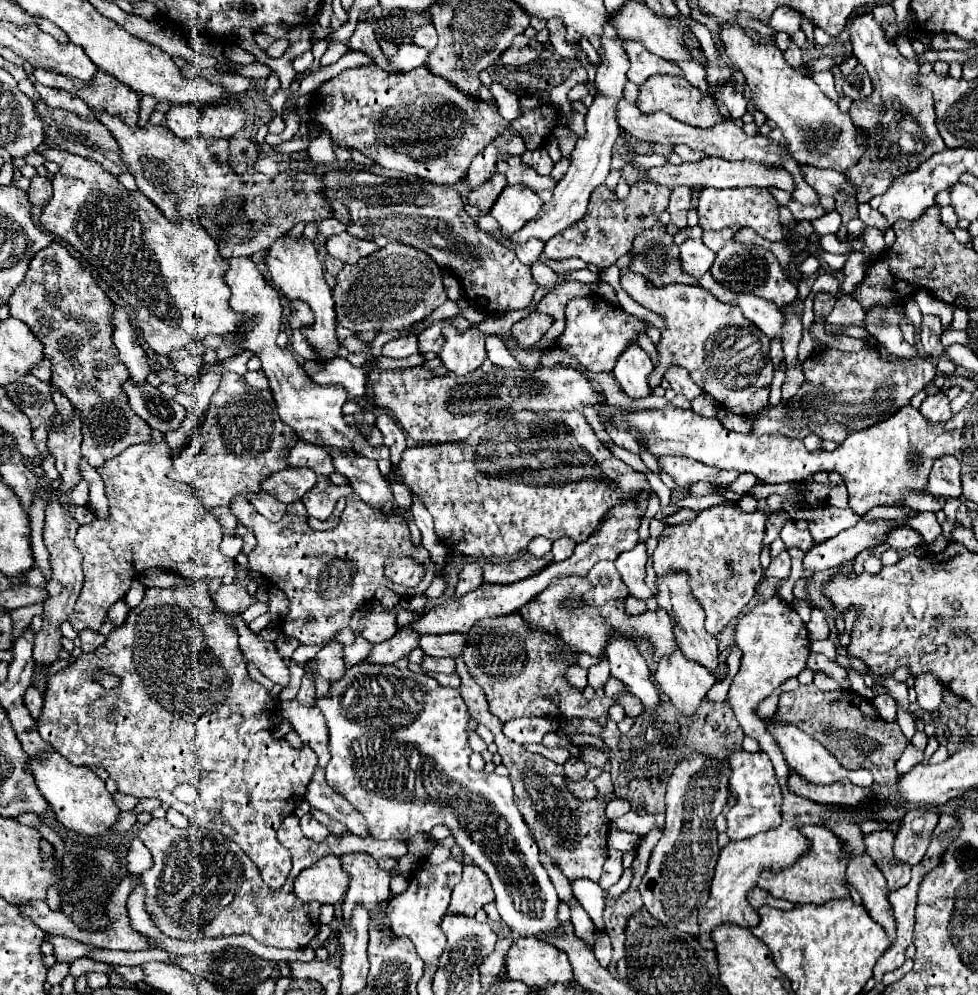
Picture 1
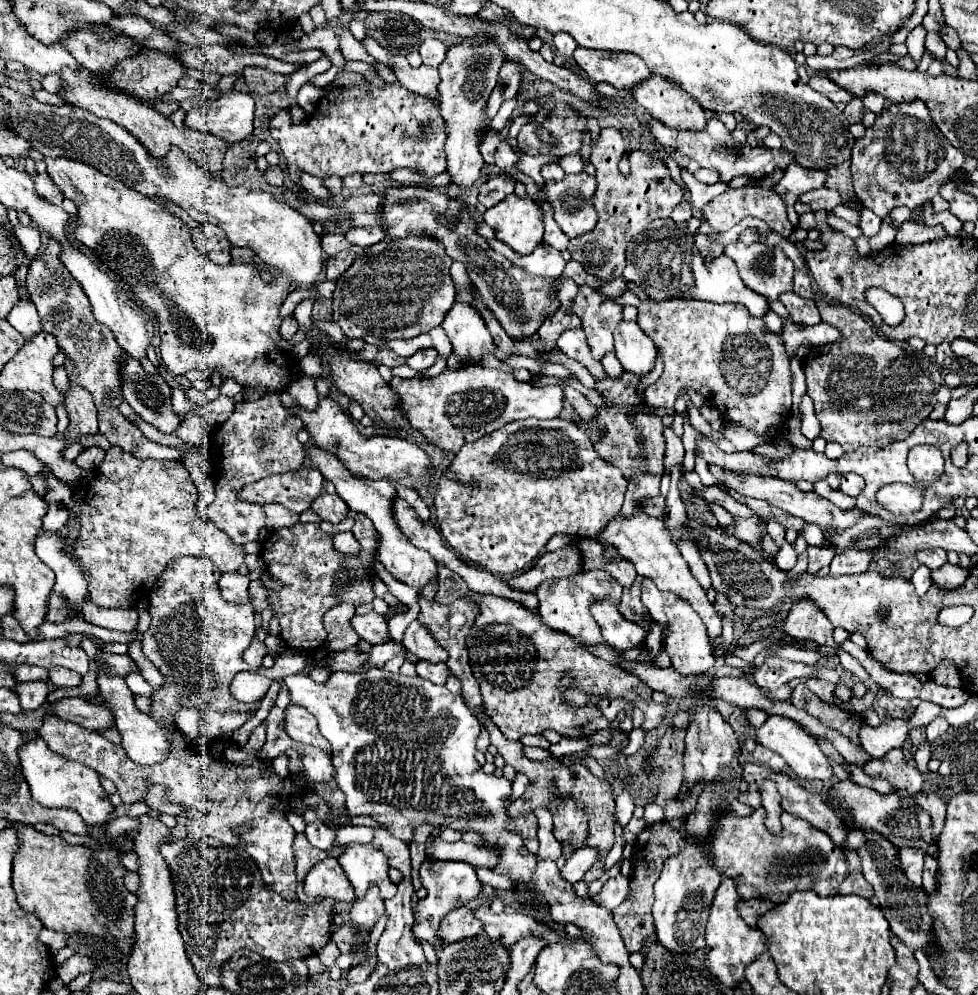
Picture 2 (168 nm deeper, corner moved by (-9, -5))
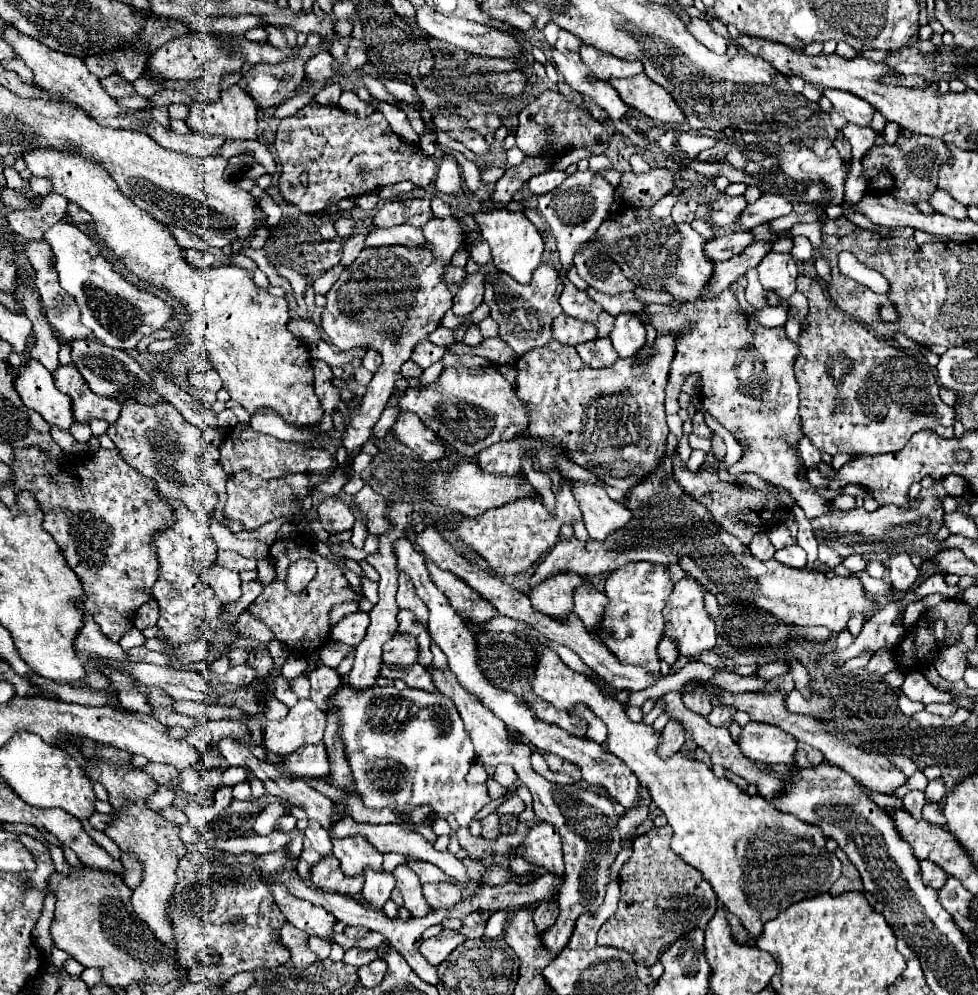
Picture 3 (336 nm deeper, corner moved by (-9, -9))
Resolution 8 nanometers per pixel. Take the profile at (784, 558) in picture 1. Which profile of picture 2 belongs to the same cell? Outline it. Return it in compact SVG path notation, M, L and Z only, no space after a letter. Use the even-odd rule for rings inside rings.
M784 542L784 544L780 546L780 550L778 550L778 554L774 556L776 566L778 566L780 570L784 570L784 572L792 570L794 564L796 564L796 560L798 560L798 552L794 550L794 546L792 546L790 542Z

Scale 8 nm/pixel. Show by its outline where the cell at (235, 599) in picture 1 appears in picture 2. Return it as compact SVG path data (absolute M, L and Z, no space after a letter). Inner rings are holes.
M232 572L232 574L220 576L218 590L220 590L224 600L236 602L236 604L246 604L248 602L248 584L250 584L248 576Z

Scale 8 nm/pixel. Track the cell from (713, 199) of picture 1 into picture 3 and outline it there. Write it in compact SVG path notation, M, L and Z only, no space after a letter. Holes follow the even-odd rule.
M722 194L710 206L712 206L712 212L710 212L710 218L708 218L710 226L726 228L726 226L732 226L734 222L738 222L738 218L744 212L744 208L748 206L748 202L746 202L746 196L726 196L726 194Z

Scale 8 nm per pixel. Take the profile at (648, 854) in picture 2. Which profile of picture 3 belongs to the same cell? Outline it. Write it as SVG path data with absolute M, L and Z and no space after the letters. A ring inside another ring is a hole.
M670 826L654 828L642 836L636 836L632 858L620 872L618 912L608 918L598 932L598 944L624 948L642 966L652 966L656 958L670 946L670 942L682 934L694 928L706 928L718 906L716 894L702 874L674 854L670 848L670 836ZM654 872L658 876L654 876Z

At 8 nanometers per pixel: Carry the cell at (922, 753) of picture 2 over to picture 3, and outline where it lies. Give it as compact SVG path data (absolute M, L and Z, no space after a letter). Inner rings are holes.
M926 800L924 808L922 808L922 818L924 818L924 820L928 820L930 824L944 826L944 816L942 816L942 812L940 812L940 808L938 808L938 804L936 804L936 802Z

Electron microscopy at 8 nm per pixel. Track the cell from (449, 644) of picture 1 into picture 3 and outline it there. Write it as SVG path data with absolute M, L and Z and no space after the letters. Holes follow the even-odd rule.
M396 632L392 636L392 640L388 640L384 644L384 662L386 664L414 664L420 656L420 648L418 642L412 634L406 632Z

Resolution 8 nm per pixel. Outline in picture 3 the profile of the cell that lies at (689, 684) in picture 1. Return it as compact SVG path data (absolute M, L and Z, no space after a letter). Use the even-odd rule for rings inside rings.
M686 576L674 586L670 598L666 600L662 614L664 614L664 622L666 622L664 624L664 636L668 636L670 640L676 642L678 652L682 656L696 658L700 652L716 646L714 622L710 620L710 616L704 610L704 592L702 592L702 586L694 578Z

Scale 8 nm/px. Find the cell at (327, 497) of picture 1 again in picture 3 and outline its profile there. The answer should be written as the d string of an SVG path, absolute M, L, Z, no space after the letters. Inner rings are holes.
M330 496L324 502L320 502L318 518L320 518L324 530L330 532L330 534L350 530L352 524L354 524L352 510L338 496Z

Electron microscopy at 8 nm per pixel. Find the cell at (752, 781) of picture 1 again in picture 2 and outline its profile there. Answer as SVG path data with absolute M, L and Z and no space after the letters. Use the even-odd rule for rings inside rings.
M766 780L760 794L762 794L762 806L768 812L768 818L766 818L768 830L780 832L780 814L782 814L782 808L780 808L780 794L776 792L776 784Z

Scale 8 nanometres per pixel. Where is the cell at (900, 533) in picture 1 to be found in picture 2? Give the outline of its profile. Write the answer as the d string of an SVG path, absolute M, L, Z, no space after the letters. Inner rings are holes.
M936 548L936 550L920 550L920 552L916 552L916 556L918 556L918 562L924 564L926 568L930 568L930 570L938 570L940 566L944 566L948 562L946 550L940 550L940 548Z

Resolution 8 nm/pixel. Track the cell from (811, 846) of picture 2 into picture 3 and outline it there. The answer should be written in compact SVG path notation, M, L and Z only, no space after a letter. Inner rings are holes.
M530 640L530 642L534 644L534 648L538 652L536 672L534 672L534 680L532 680L534 692L558 710L568 710L576 702L582 702L600 720L606 722L606 726L608 726L608 740L606 740L608 752L616 754L628 766L632 766L640 784L648 788L652 800L668 818L668 824L674 830L672 850L676 854L680 854L680 858L684 858L684 862L688 862L690 866L694 866L702 872L702 876L712 884L718 900L744 922L744 928L752 934L752 938L758 938L758 934L762 932L762 924L766 920L774 918L776 914L780 914L782 910L786 910L794 902L828 892L830 886L840 878L842 862L836 858L834 852L830 852L826 848L826 838L824 838L820 826L802 822L794 814L776 810L772 806L772 802L768 802L766 798L748 796L728 778L724 778L724 776L716 778L714 772L706 764L696 762L692 756L676 752L668 760L660 760L656 754L656 746L660 742L660 736L654 734L652 726L646 726L644 722L638 722L638 724L632 722L626 716L624 706L618 700L602 694L600 688L588 676L570 670L558 658L558 654L552 652L550 648L546 648L534 640Z

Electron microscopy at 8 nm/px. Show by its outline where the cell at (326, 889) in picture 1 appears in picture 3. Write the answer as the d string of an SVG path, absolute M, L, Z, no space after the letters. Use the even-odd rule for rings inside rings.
M326 856L322 862L312 866L312 884L316 888L344 894L344 896L358 896L364 884L364 878L348 878L342 874L340 864L334 856Z

